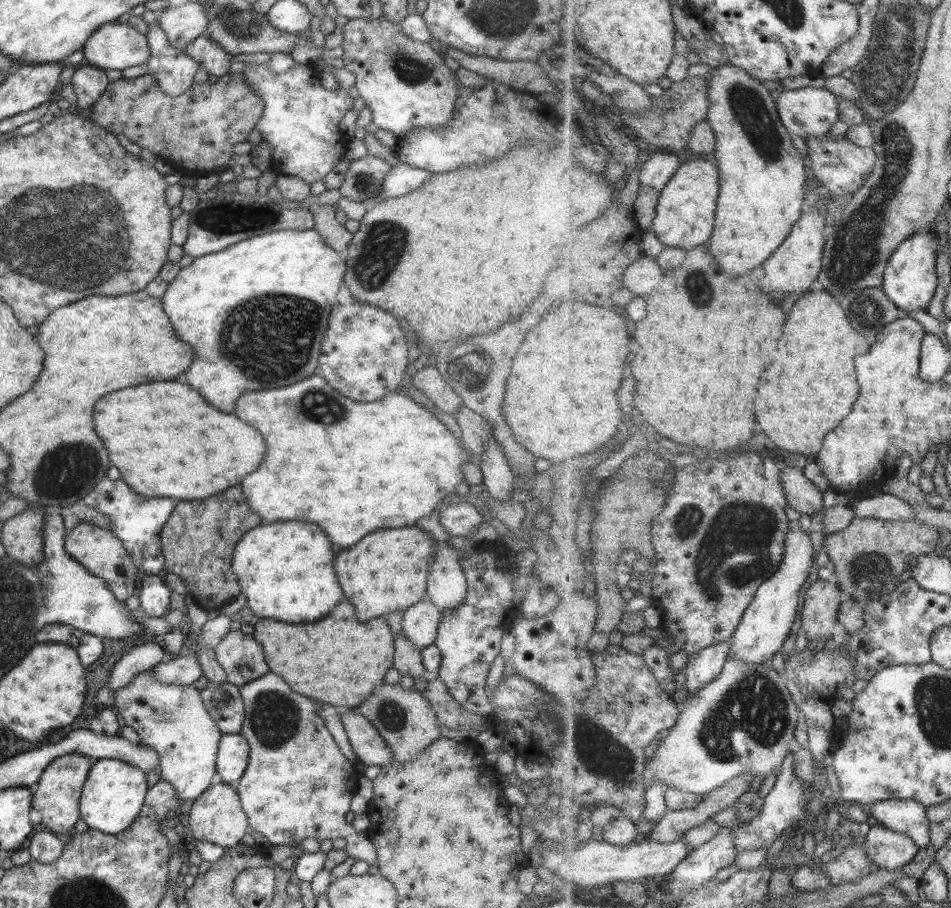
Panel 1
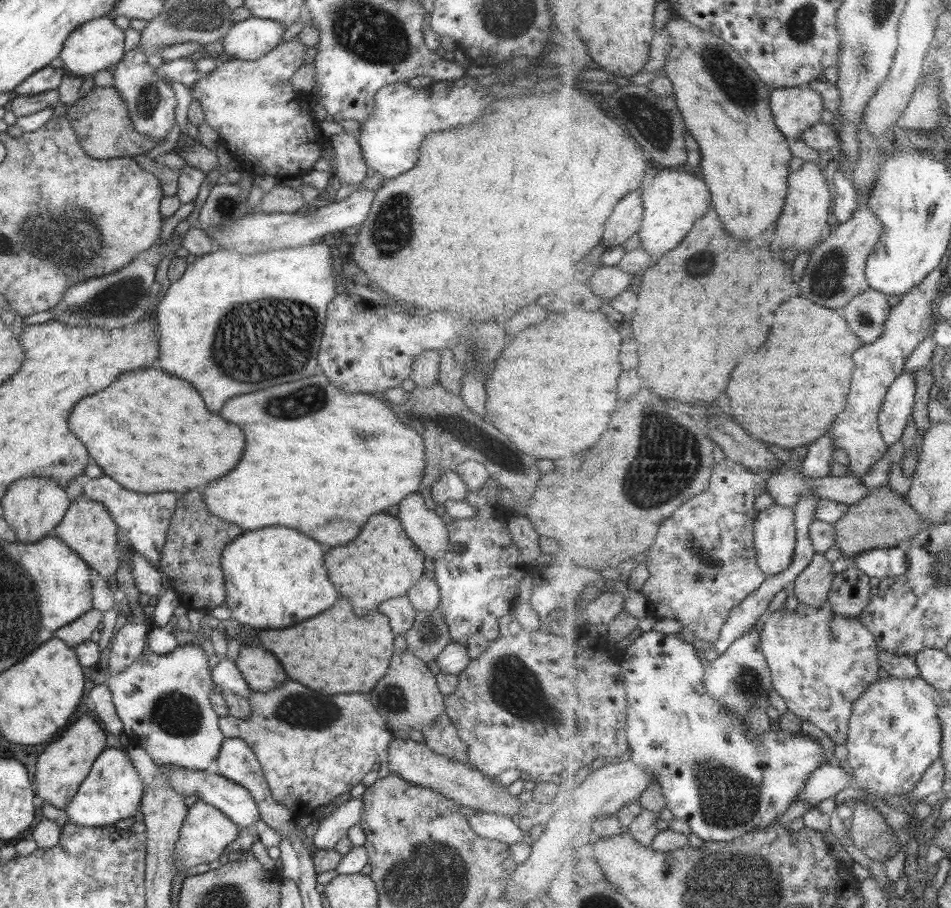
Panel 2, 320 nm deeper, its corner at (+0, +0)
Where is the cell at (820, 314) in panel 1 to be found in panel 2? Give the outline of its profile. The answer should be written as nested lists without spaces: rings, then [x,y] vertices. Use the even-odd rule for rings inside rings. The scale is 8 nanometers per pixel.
[[[801,296],[787,300],[783,312],[777,312],[777,320],[771,328],[767,344],[763,344],[761,352],[757,352],[763,358],[755,356],[747,362],[741,362],[735,370],[737,376],[731,378],[731,388],[727,390],[735,408],[737,422],[753,436],[769,440],[771,444],[779,444],[781,448],[792,449],[815,442],[831,430],[837,414],[845,410],[855,368],[853,352],[864,345],[863,341],[851,332],[840,310],[823,308]]]

